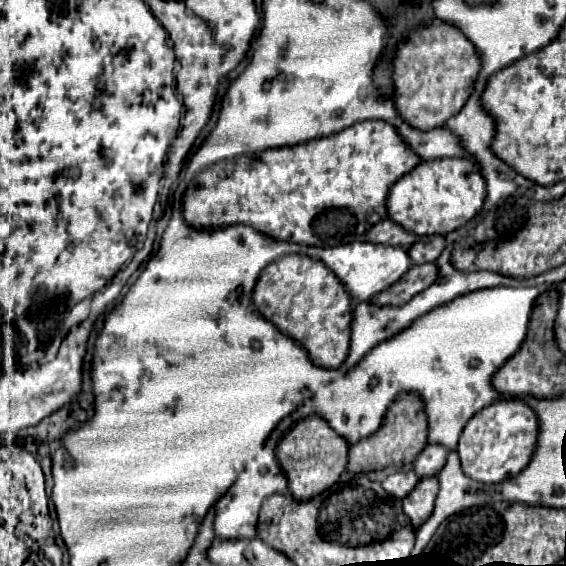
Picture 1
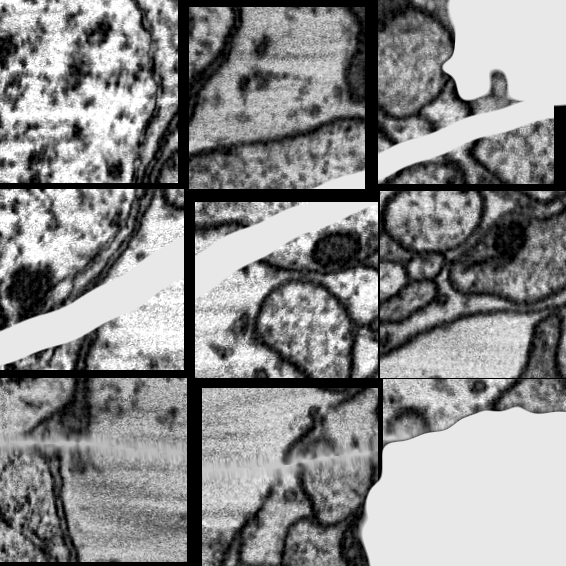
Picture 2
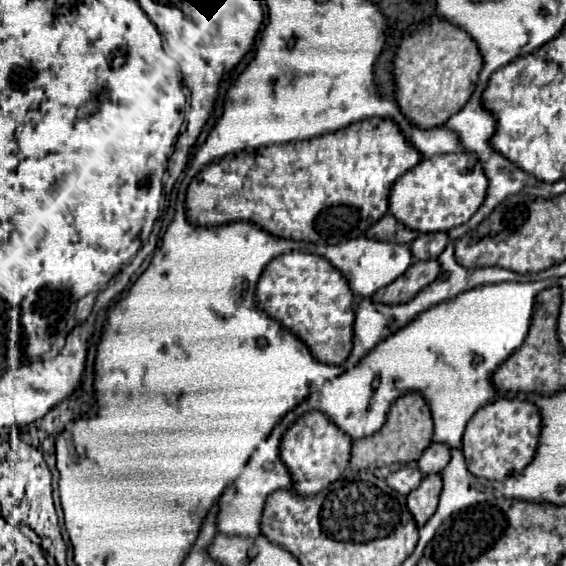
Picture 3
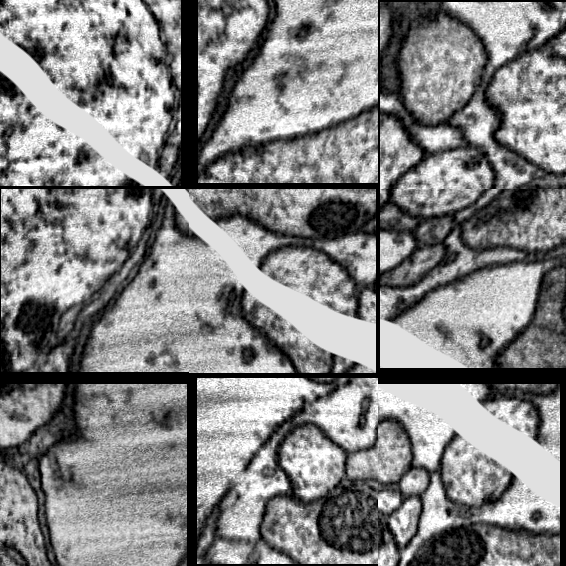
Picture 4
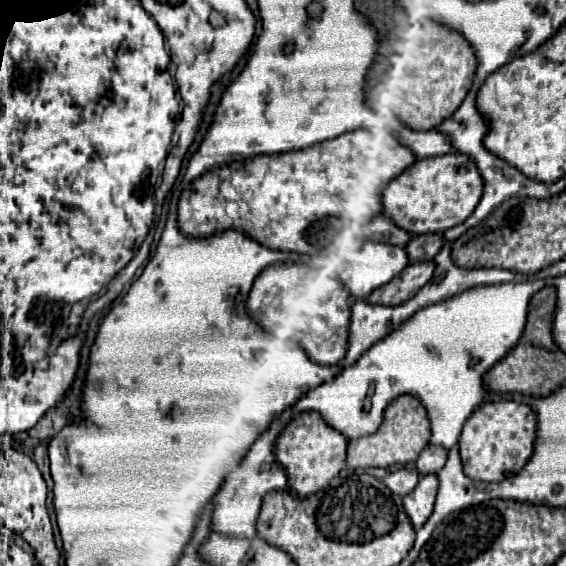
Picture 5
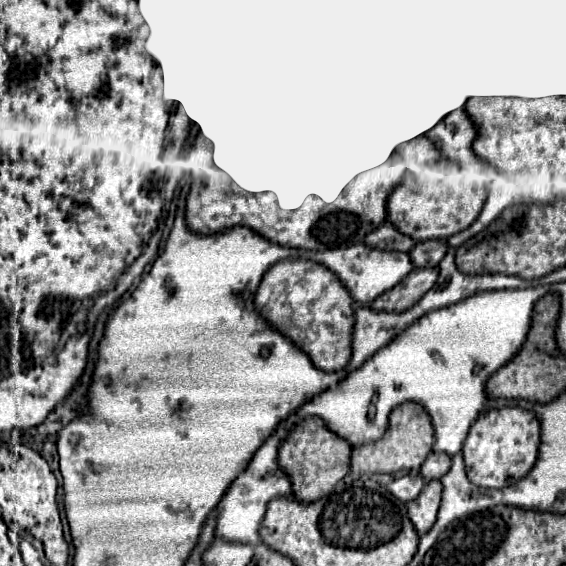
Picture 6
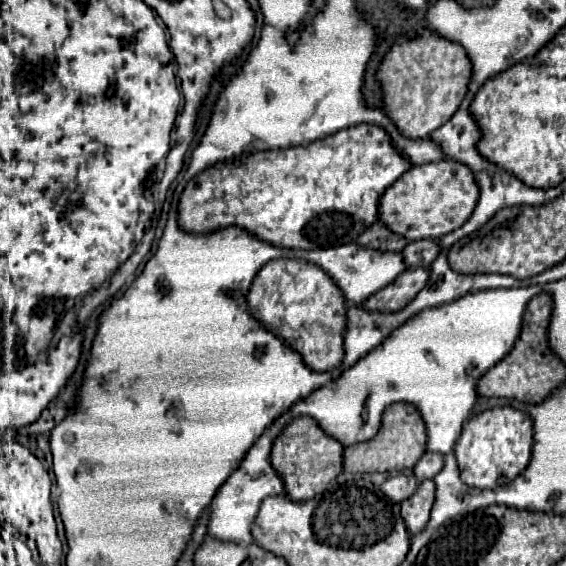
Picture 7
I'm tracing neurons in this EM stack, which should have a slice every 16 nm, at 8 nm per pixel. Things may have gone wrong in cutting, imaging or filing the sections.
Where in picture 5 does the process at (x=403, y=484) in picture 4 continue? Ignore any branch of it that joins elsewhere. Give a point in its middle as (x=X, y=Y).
(x=434, y=458)

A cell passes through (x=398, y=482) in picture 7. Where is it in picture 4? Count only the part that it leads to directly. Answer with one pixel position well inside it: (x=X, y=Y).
(x=387, y=501)

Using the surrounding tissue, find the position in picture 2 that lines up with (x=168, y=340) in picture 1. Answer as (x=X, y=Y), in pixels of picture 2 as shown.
(x=162, y=351)

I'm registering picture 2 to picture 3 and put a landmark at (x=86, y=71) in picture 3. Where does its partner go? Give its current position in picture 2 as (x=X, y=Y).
(x=66, y=44)

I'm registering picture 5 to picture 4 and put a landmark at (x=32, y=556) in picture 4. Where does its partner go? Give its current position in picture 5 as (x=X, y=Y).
(x=40, y=544)

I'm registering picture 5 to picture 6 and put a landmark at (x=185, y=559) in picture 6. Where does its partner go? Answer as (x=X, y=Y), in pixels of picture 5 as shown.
(x=178, y=552)

